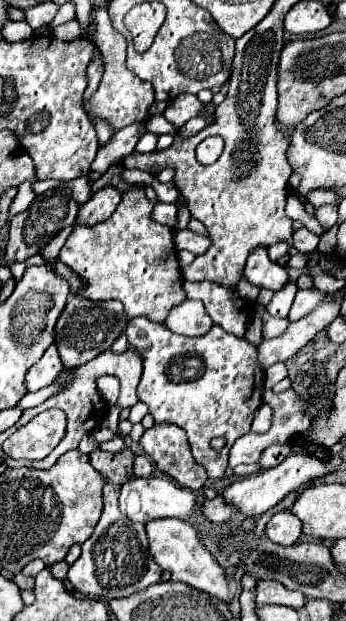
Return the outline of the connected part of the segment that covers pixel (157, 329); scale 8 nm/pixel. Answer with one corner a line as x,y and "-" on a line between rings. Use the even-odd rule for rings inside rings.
146,317
132,319
126,335
130,347
140,353
144,363
138,399
148,405
156,423
174,423
186,431
192,455
208,471
210,479
224,477
230,447
250,431
254,413
262,405
262,387
256,379
260,371
256,347
226,333
220,325
214,325
206,335
184,337
-
220,435
226,437
226,447
214,451
210,441

